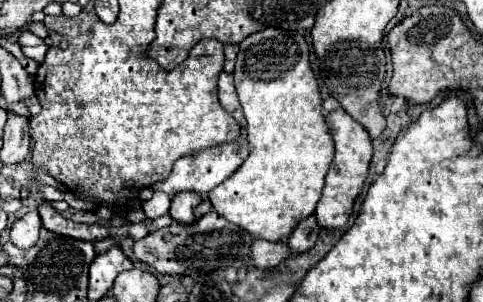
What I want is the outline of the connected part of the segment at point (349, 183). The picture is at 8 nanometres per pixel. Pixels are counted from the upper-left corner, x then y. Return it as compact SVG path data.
M342 107L336 111L330 111L326 115L326 123L330 127L330 133L332 133L334 143L336 143L336 157L330 165L328 175L326 175L322 199L318 201L318 207L316 207L316 219L318 219L320 227L324 227L324 229L340 229L350 219L354 201L362 193L374 149L372 149L372 141L370 141L368 131L358 121L354 121Z

